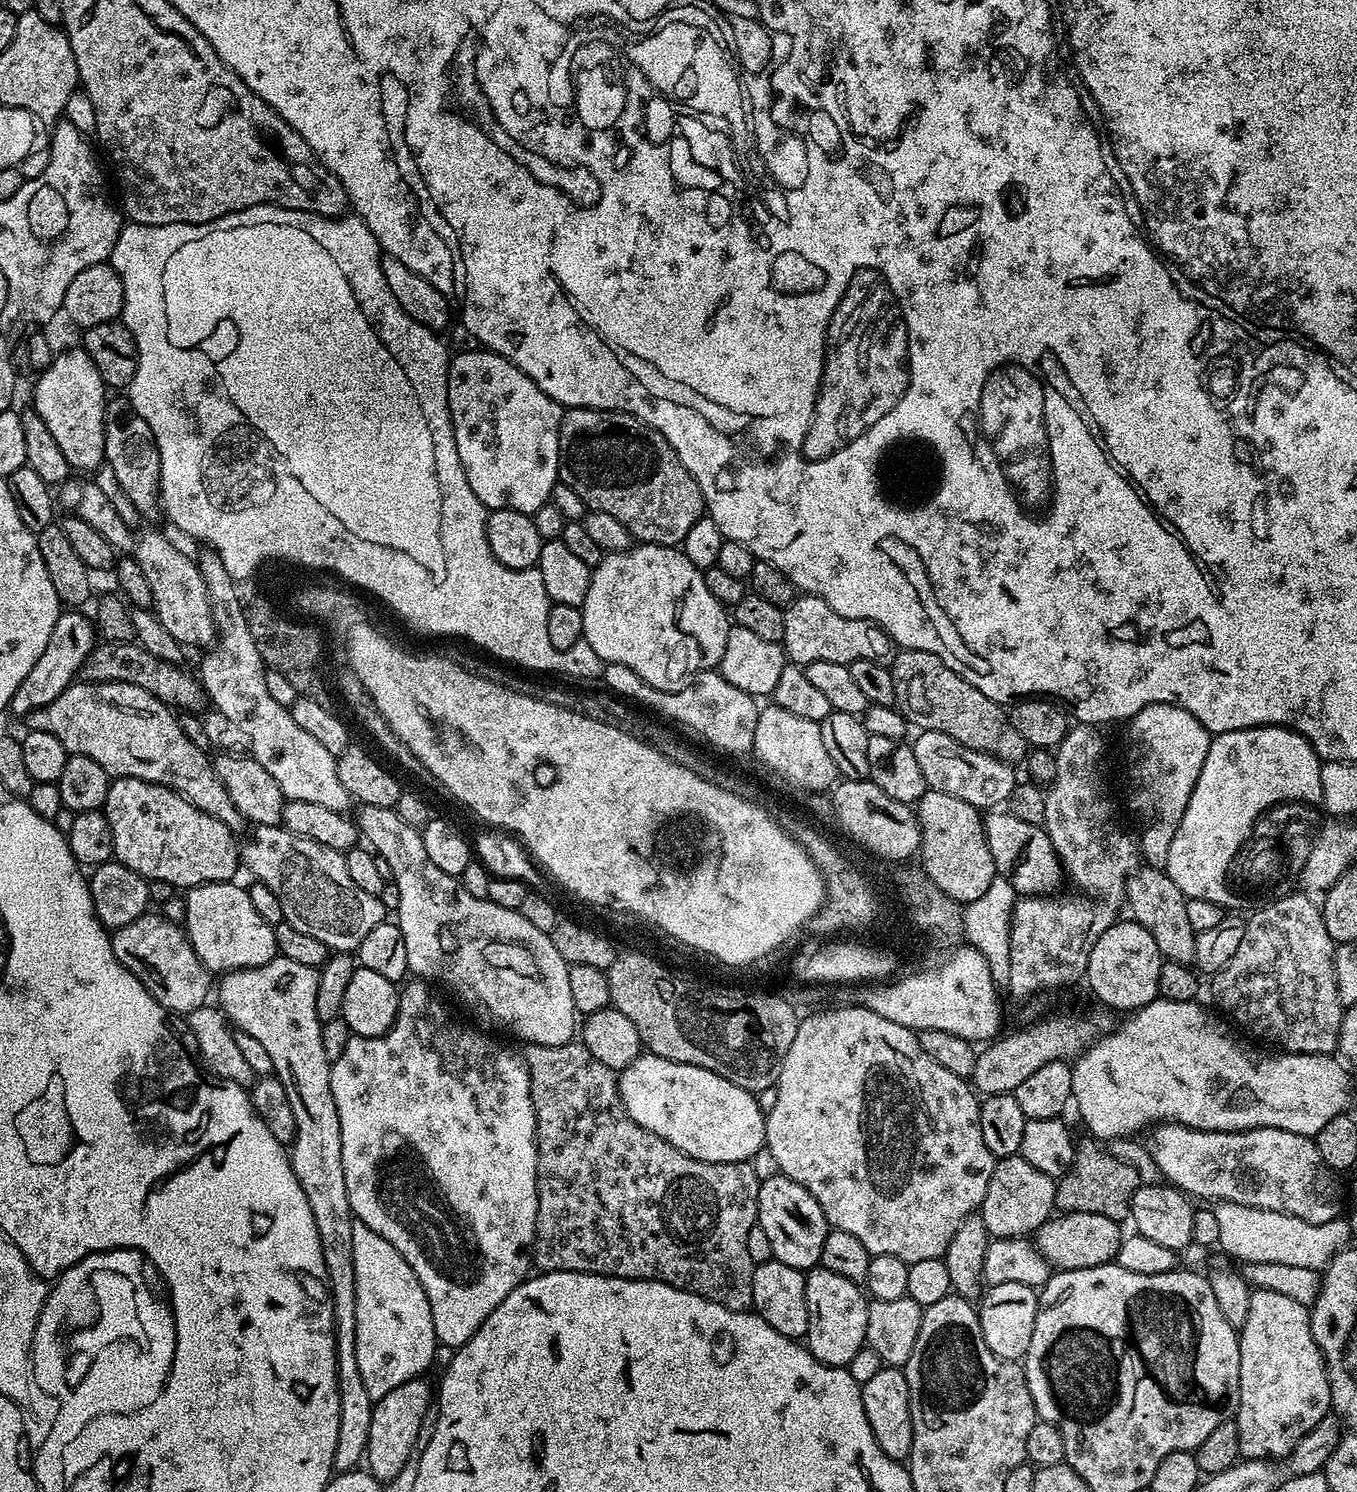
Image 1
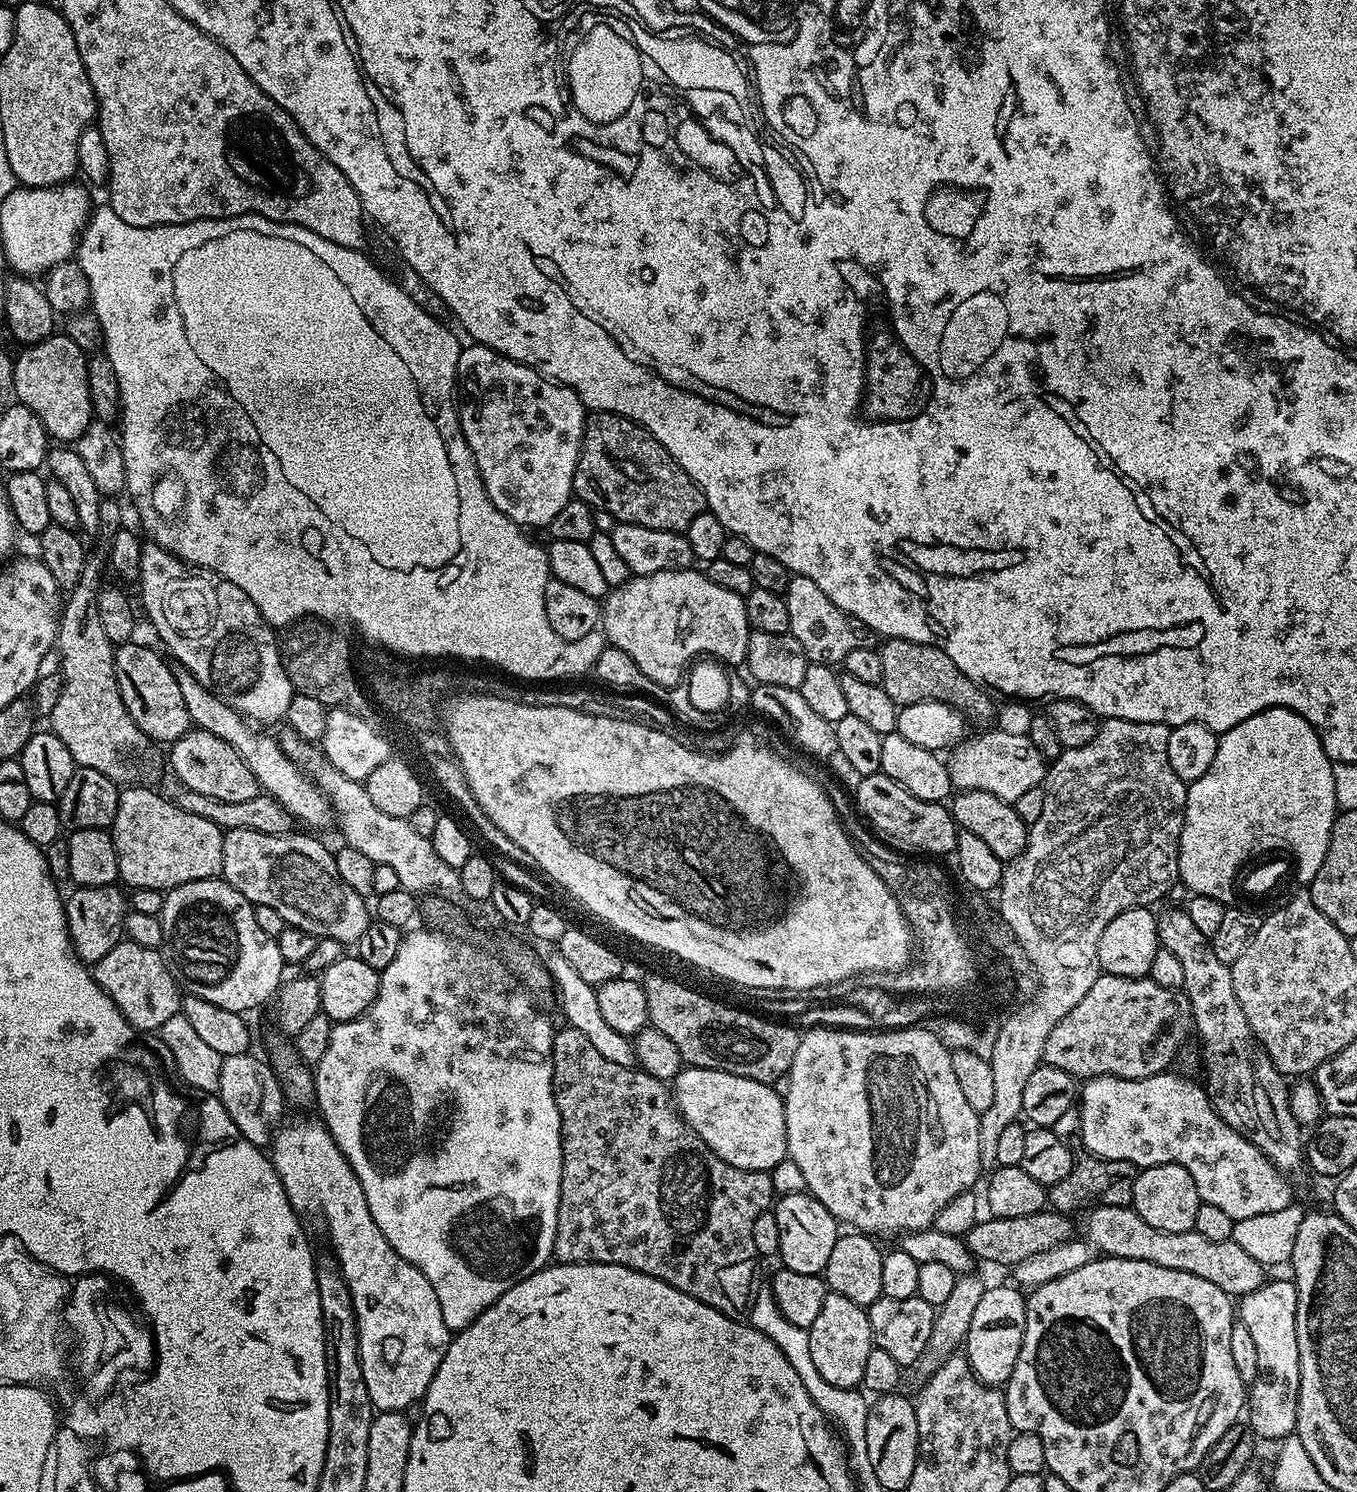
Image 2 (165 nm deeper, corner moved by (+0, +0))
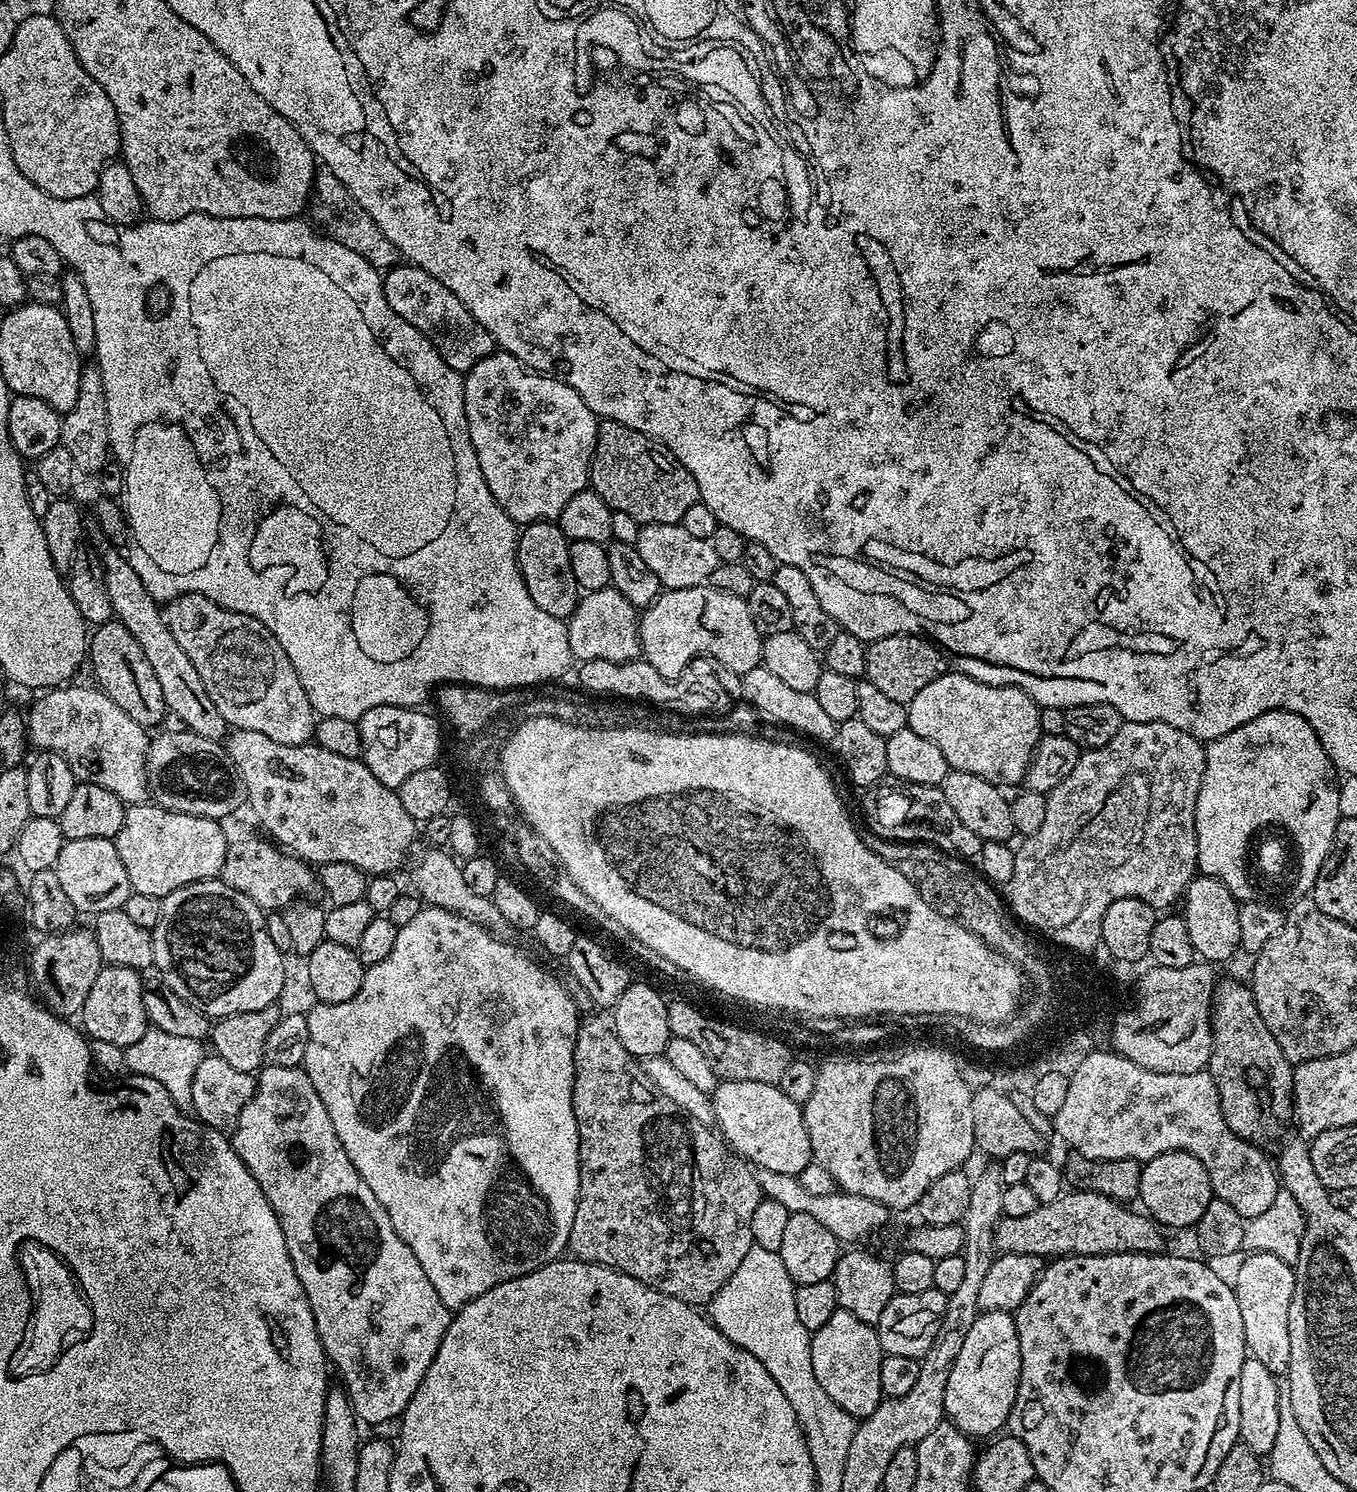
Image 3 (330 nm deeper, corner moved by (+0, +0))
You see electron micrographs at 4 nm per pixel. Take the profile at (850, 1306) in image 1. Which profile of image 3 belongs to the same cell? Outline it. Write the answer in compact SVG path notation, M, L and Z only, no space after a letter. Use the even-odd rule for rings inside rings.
M838 1310L830 1322L811 1333L811 1337L814 1378L818 1378L826 1394L850 1417L867 1418L874 1414L882 1399L878 1374L882 1370L884 1357L875 1327L854 1318L854 1314Z

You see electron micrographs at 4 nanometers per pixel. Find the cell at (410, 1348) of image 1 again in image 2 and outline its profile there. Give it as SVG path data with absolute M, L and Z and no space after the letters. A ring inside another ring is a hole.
M316 1118L290 1120L277 1128L272 1138L272 1165L294 1211L313 1212L324 1219L331 1251L350 1290L360 1339L362 1378L366 1378L373 1409L404 1412L411 1404L423 1401L452 1343L453 1333L442 1319L438 1294L426 1282L426 1274L410 1266L386 1242L382 1230L378 1230L378 1222L370 1214L370 1206L366 1206L362 1182L358 1182L350 1162L346 1162L323 1123Z

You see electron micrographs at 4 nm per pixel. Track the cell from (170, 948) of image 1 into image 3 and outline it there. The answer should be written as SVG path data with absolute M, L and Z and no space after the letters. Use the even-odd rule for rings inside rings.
M107 965L100 969L98 978L94 978L94 986L86 994L86 1002L82 1009L84 1024L82 1028L92 1040L113 1043L120 1049L133 1046L150 1029L148 1011L146 1010L146 987L139 971L126 966Z

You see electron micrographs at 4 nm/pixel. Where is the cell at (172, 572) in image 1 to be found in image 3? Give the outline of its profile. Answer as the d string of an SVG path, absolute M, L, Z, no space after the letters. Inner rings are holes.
M185 592L177 595L167 601L163 614L164 619L168 622L170 634L174 634L178 646L182 646L182 650L186 650L186 658L190 658L190 662L194 662L194 670L198 670L198 678L202 678L202 686L206 686L206 694L210 694L210 702L214 702L214 706L218 706L218 714L222 714L225 725L231 726L233 729L258 730L258 734L266 734L266 738L274 738L274 742L282 742L283 744L306 744L313 739L318 720L312 711L310 698L290 662L290 658L286 658L286 650L282 650L282 646L274 638L274 634L270 634L270 630L266 630L266 626L262 626L262 622L258 622L258 618L224 608L200 592Z

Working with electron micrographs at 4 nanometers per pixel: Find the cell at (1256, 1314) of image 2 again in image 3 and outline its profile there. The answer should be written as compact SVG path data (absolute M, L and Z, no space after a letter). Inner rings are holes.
M1252 1252L1240 1264L1234 1279L1238 1310L1242 1310L1244 1343L1247 1351L1270 1374L1277 1378L1287 1377L1290 1366L1290 1304L1296 1289L1293 1265L1274 1258L1274 1254Z

